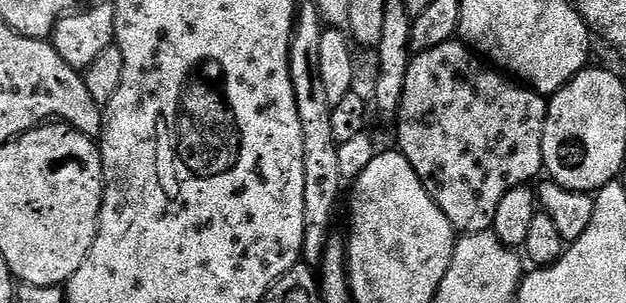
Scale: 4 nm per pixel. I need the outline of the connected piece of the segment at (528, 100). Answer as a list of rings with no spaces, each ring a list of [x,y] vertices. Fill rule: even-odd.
[[[451,40],[411,57],[408,80],[404,80],[404,100],[396,119],[396,146],[459,235],[487,233],[493,227],[500,200],[517,186],[533,183],[539,177],[537,174],[543,173],[542,141],[547,105],[543,95],[491,68],[461,41]]]

